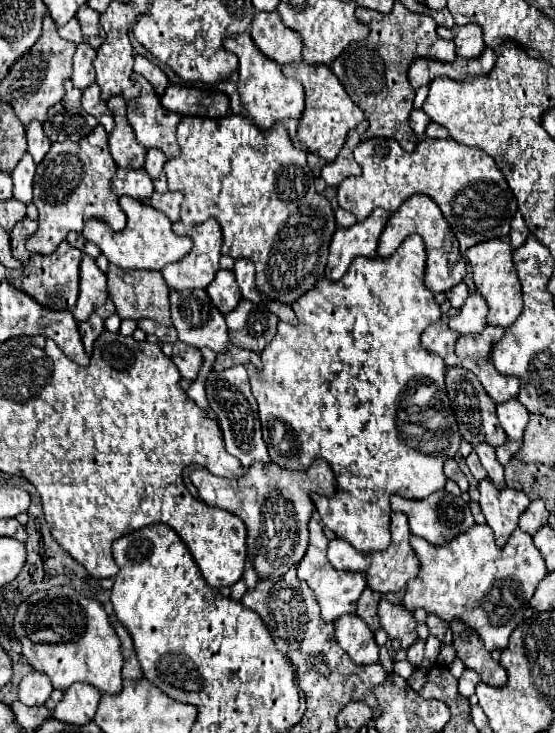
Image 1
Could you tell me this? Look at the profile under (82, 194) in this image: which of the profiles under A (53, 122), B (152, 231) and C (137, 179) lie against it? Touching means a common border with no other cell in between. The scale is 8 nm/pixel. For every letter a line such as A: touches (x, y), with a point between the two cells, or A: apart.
A: touches (73, 140)
B: touches (106, 223)
C: touches (111, 186)

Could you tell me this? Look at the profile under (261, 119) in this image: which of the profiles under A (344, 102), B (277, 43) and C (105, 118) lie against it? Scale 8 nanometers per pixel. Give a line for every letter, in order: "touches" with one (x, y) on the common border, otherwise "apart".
A: touches (302, 88)
B: touches (262, 52)
C: apart

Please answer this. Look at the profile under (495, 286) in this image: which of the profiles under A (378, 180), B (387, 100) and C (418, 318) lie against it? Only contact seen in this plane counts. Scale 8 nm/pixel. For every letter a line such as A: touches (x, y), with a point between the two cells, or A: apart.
A: touches (484, 241)
B: apart
C: apart

